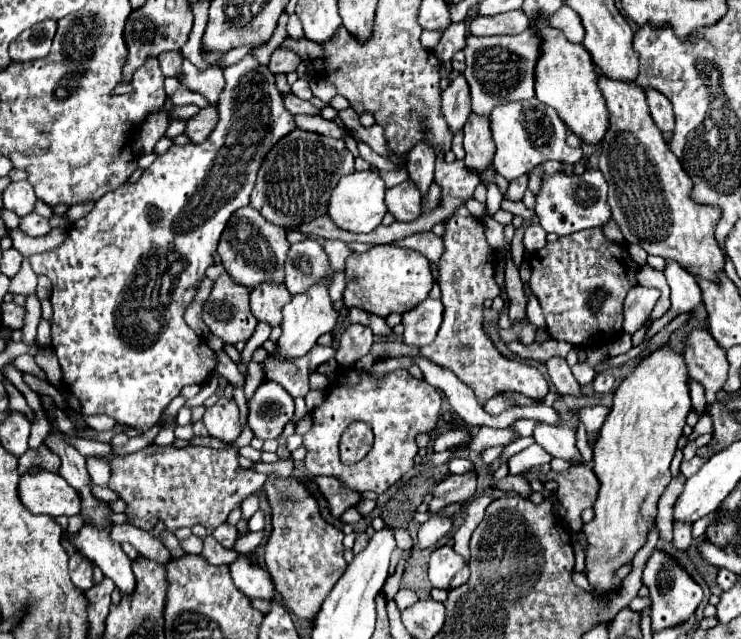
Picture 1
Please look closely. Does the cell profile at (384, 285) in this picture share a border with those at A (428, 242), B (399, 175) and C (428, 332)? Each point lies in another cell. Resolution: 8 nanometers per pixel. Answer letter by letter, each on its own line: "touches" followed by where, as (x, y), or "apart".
A: touches (412, 249)
B: apart
C: touches (415, 306)

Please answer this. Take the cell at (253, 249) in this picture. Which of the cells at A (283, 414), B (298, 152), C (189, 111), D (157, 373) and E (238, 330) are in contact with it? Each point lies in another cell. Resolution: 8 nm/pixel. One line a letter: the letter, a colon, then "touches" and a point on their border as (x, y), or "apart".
A: apart
B: touches (266, 218)
C: apart
D: touches (226, 225)
E: touches (235, 281)

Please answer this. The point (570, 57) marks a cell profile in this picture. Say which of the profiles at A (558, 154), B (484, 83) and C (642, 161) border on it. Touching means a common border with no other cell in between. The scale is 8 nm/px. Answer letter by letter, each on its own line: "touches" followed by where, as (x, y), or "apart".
A: touches (553, 108)
B: touches (536, 60)
C: touches (605, 106)

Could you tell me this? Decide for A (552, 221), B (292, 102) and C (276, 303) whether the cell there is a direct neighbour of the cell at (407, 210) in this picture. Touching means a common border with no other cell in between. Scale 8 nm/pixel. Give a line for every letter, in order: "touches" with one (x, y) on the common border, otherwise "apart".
A: apart
B: apart
C: apart

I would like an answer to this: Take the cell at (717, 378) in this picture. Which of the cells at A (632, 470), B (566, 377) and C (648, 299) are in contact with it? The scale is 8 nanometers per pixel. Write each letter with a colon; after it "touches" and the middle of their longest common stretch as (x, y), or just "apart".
A: touches (685, 364)
B: apart
C: apart

